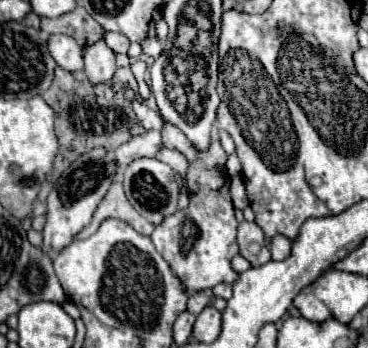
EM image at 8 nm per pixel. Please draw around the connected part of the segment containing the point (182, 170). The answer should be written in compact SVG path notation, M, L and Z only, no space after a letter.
M162 147L156 155L158 161L170 165L180 177L182 177L182 191L186 191L186 171L188 171L188 163L186 163L186 155L182 155L180 151L174 151L174 149L168 149L168 147Z

